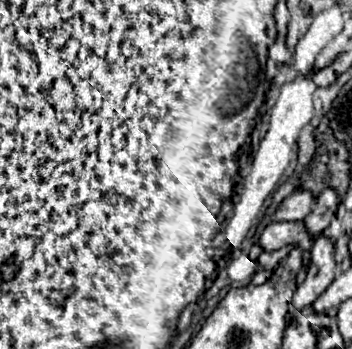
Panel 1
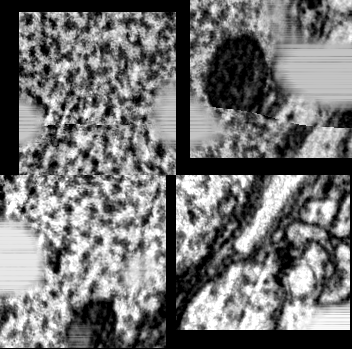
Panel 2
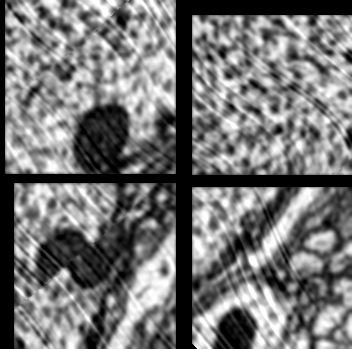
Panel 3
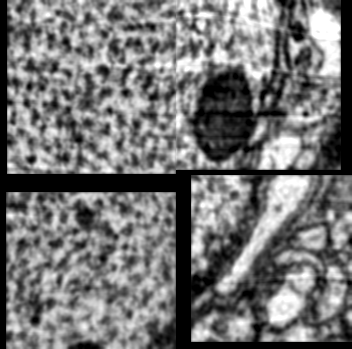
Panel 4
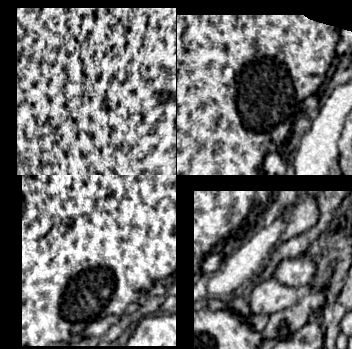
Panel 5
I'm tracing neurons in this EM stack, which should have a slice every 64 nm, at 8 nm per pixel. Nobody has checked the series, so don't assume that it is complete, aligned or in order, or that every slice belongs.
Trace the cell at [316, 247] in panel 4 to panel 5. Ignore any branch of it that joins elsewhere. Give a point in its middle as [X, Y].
[299, 272]

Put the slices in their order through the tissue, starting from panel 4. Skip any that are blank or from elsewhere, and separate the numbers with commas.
4, 2, 1, 3, 5

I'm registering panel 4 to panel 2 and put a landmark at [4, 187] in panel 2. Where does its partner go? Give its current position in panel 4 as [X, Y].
[10, 234]

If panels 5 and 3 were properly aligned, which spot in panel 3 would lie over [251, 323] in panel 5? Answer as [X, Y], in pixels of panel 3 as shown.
[286, 291]

